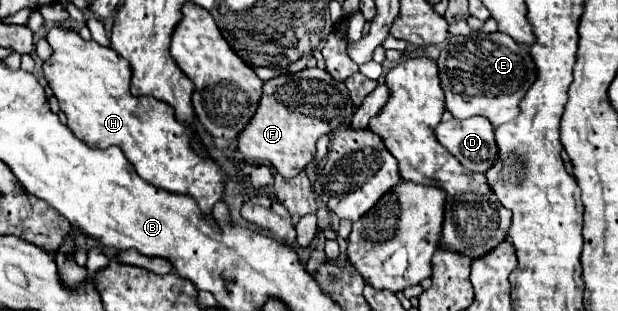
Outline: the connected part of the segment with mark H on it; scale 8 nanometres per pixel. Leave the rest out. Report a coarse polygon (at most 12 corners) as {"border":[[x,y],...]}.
{"border":[[53,27],[43,73],[73,135],[211,215],[227,173],[111,47]]}

